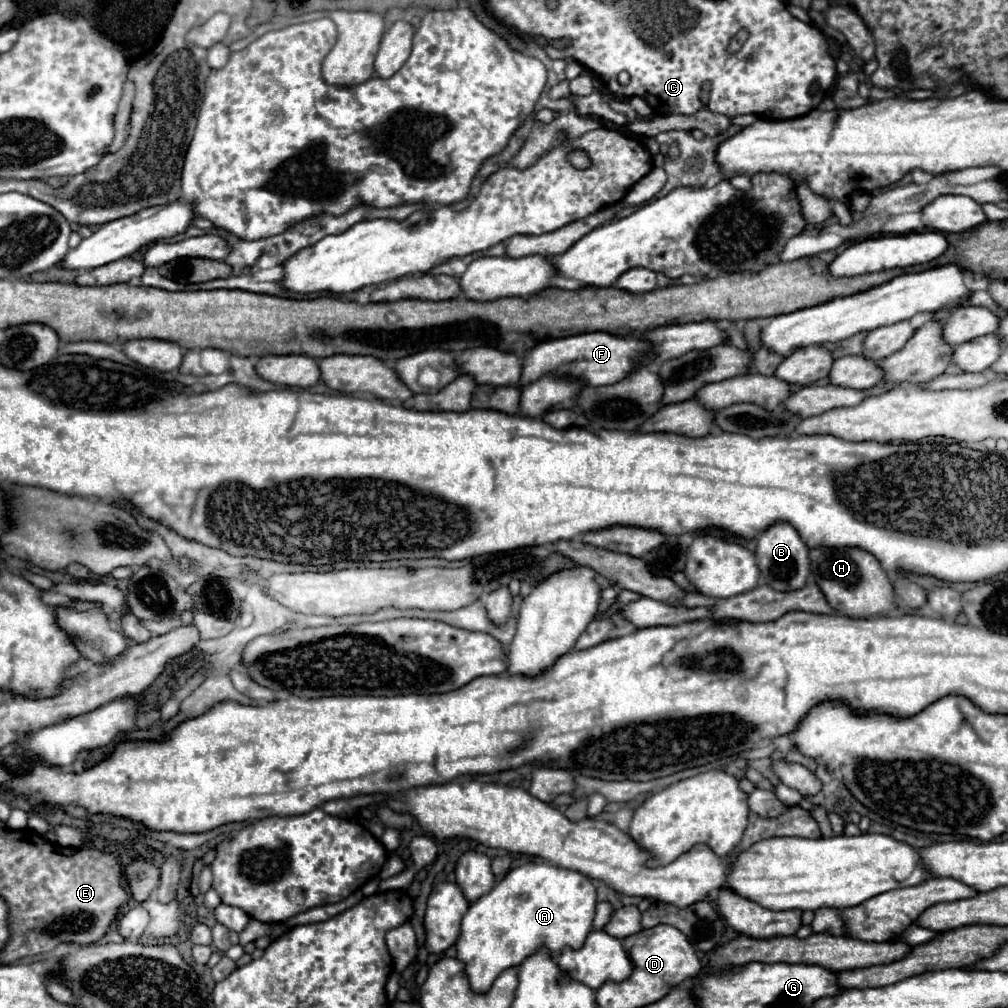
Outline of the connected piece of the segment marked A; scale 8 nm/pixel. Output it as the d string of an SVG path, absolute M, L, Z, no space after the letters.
M524 864L510 870L490 894L482 896L474 902L462 918L460 936L456 940L456 958L464 962L468 982L476 994L484 994L492 988L494 980L508 968L518 968L530 954L536 954L540 948L546 948L552 958L560 956L564 948L580 950L586 936L594 931L594 906L596 906L596 890L588 876L566 870L560 866L548 864Z

